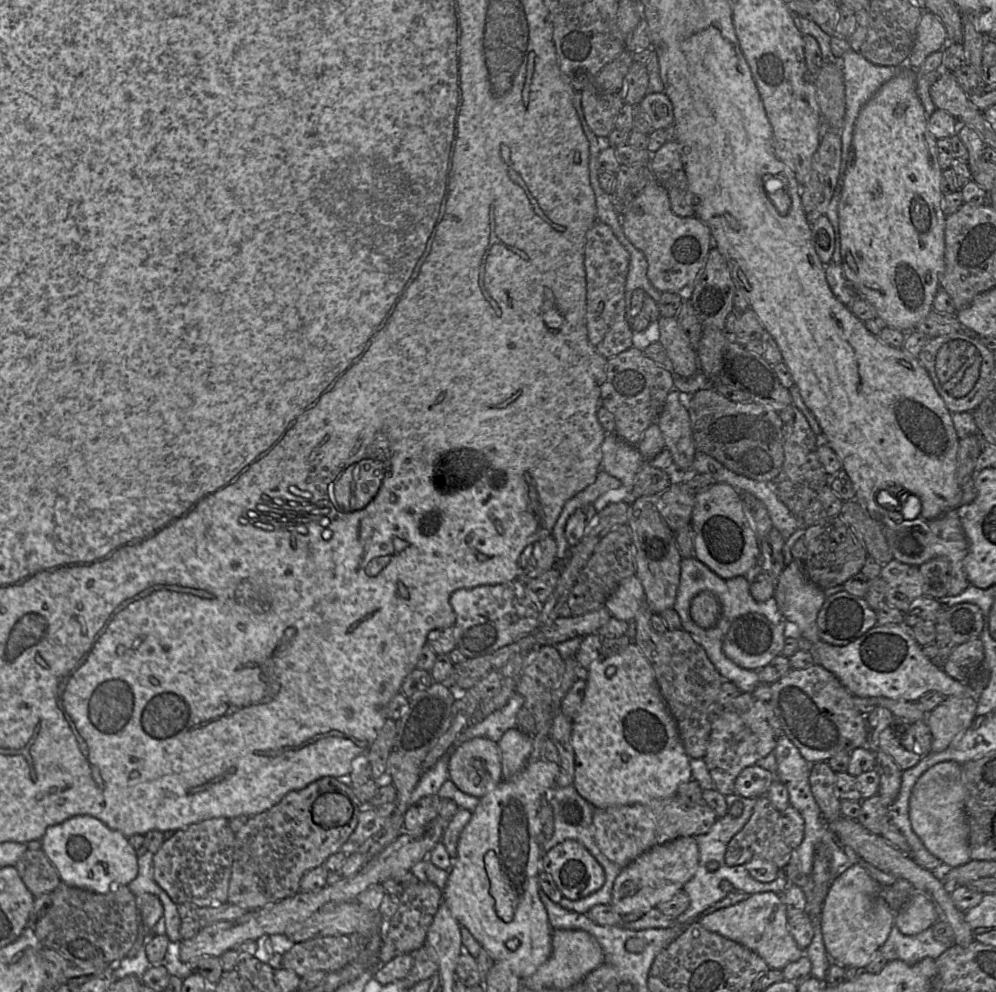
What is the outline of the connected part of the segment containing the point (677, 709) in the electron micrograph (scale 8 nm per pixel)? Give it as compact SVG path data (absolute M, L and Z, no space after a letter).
M645 597L645 604L641 606L634 617L636 636L633 642L639 647L654 670L661 694L676 720L678 732L687 755L690 758L703 759L711 732L711 722L707 719L707 711L709 706L717 700L723 678L708 658L705 649L695 642L687 631L681 628L678 630L668 629L664 633L659 633L655 631L651 625L652 614L652 611L646 604Z

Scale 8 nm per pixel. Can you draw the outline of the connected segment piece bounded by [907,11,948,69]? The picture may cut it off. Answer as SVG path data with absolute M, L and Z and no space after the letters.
M924 11L917 26L916 38L907 65L918 69L927 56L942 51L947 32L941 20L929 11Z

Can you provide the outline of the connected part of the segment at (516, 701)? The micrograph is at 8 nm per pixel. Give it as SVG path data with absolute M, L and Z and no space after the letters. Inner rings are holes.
M515 693L504 707L479 723L468 725L456 739L455 746L477 737L498 743L507 730L517 727L517 714L525 701L523 696Z

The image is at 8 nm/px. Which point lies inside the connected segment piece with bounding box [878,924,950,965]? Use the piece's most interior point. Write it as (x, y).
(910, 949)

